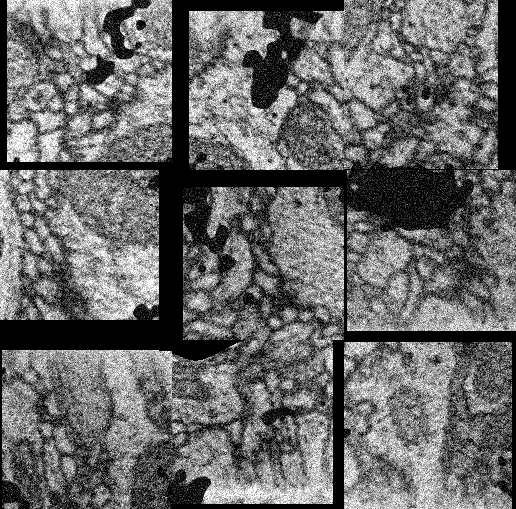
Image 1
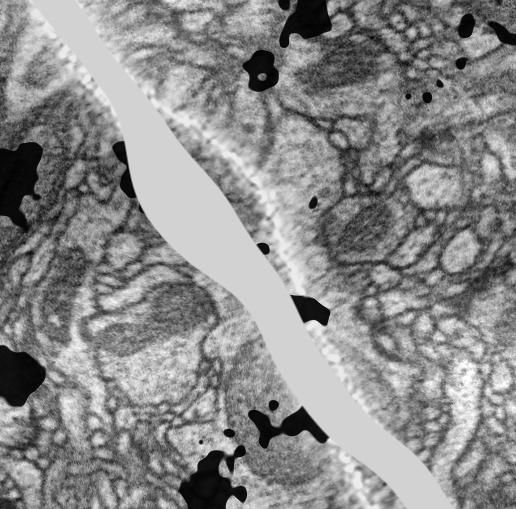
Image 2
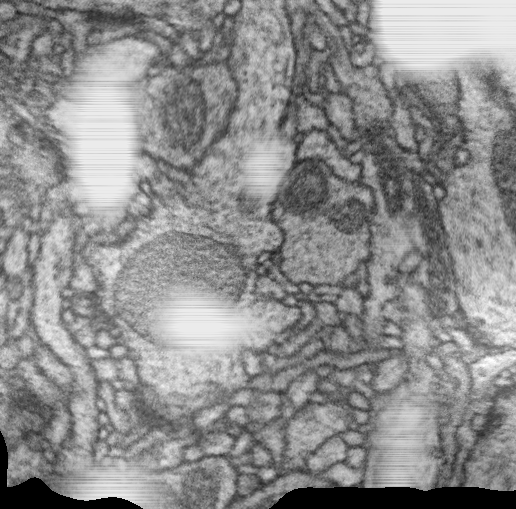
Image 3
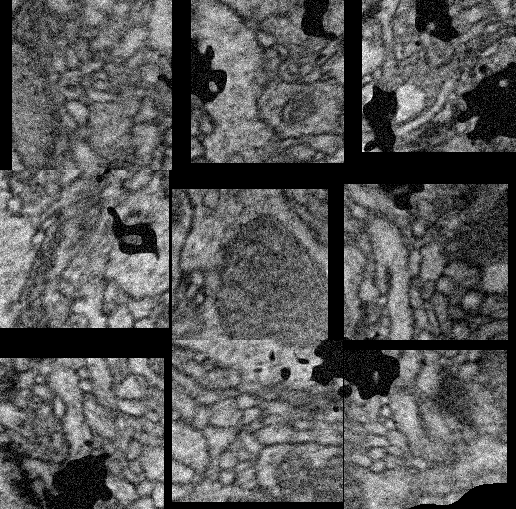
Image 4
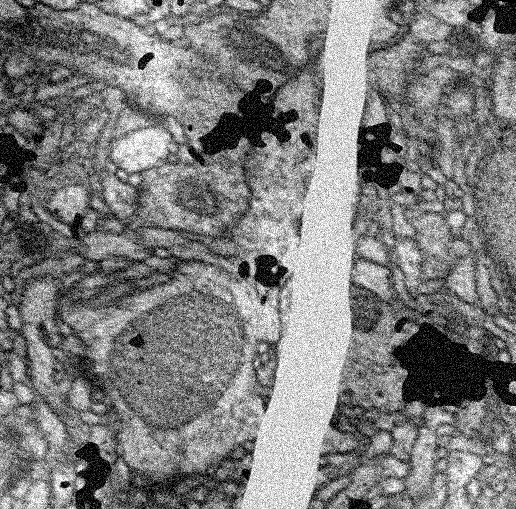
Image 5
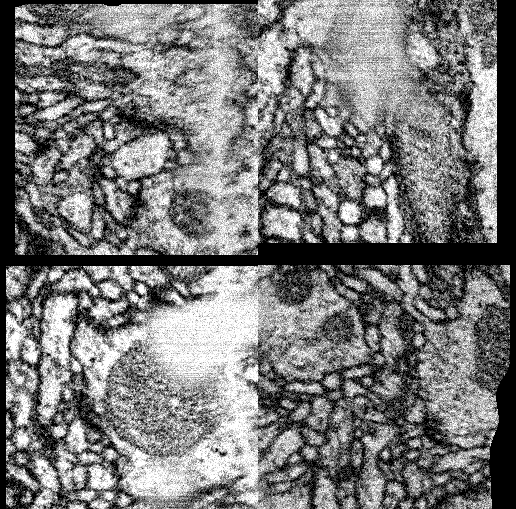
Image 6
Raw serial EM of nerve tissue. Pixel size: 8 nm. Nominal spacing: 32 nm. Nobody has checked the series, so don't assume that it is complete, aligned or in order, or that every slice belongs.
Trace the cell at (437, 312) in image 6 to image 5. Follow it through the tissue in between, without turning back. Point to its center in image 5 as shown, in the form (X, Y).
(513, 328)

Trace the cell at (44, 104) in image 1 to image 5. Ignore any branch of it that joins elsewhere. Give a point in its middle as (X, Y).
(54, 267)

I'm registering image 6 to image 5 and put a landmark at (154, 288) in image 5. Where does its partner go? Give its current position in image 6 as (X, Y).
(132, 328)

